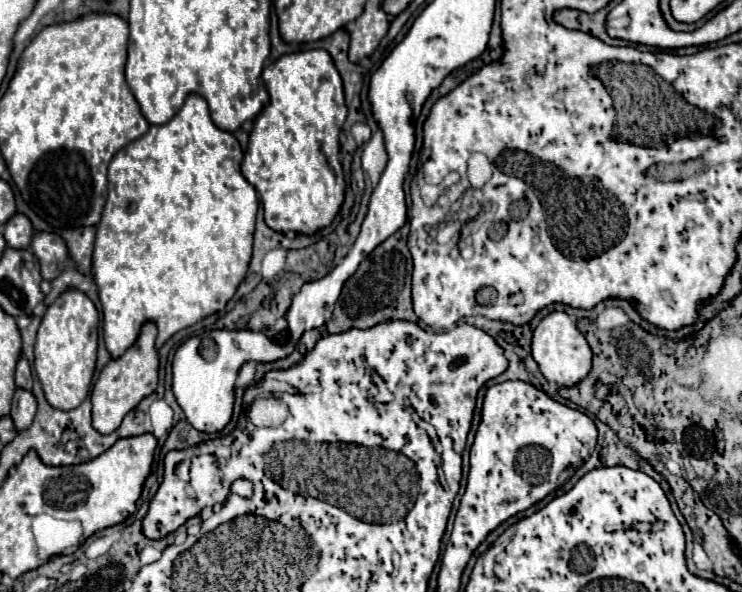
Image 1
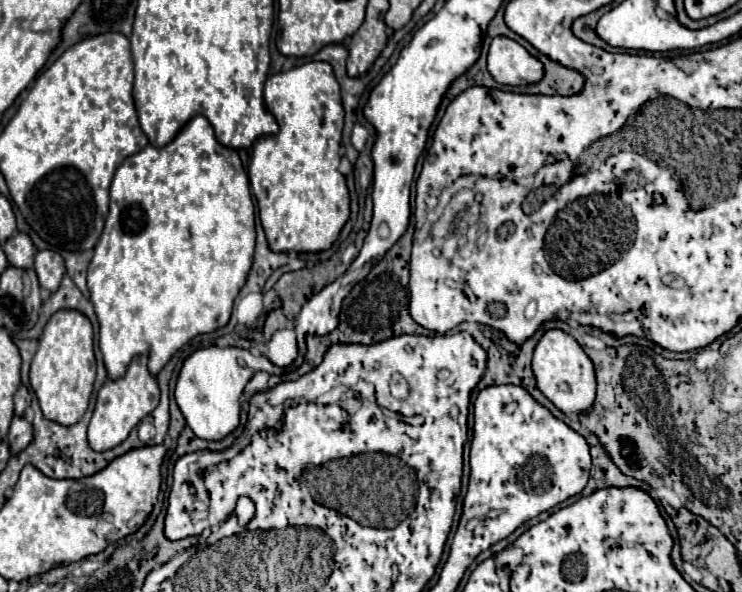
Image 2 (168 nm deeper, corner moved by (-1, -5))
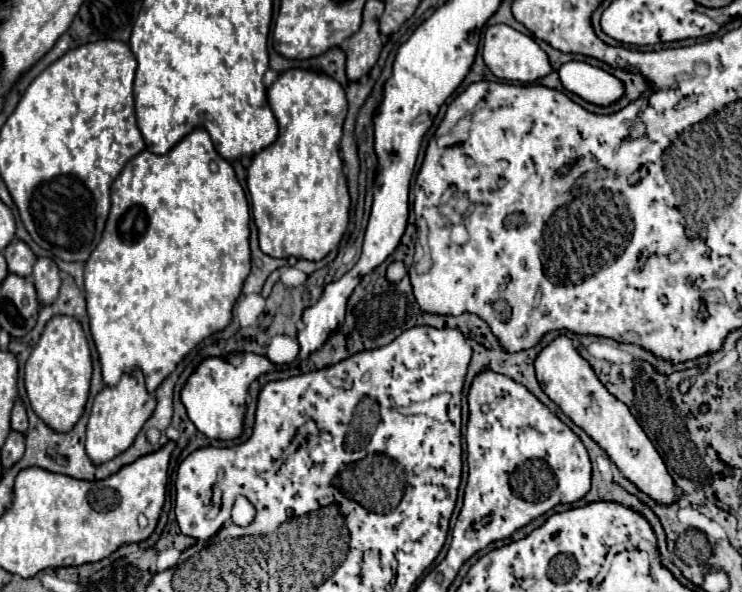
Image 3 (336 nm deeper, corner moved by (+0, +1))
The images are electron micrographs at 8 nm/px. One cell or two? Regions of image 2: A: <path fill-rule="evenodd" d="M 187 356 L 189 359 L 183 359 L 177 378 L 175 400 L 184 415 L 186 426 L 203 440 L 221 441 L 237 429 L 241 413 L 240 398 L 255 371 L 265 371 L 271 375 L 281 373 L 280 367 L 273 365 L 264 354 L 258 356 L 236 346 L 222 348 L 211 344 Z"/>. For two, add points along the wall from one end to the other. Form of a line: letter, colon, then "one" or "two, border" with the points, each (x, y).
A: one

